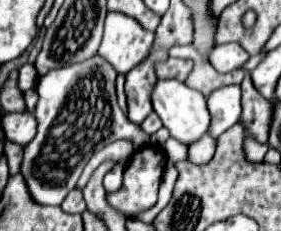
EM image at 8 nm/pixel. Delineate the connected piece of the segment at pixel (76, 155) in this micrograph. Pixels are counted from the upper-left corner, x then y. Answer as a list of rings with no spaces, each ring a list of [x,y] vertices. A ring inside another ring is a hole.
[[[99,55],[93,59],[87,59],[77,65],[67,65],[63,69],[53,69],[45,77],[39,79],[37,93],[39,101],[35,107],[35,119],[37,119],[37,135],[33,141],[29,141],[23,147],[23,161],[21,161],[21,175],[25,177],[25,185],[29,189],[29,195],[33,201],[41,205],[61,205],[63,199],[71,189],[75,189],[75,183],[87,165],[89,157],[103,149],[105,145],[127,139],[133,143],[135,149],[143,149],[149,145],[149,135],[135,123],[127,119],[127,115],[119,109],[117,105],[117,95],[115,95],[115,71],[109,63],[105,63]]]

